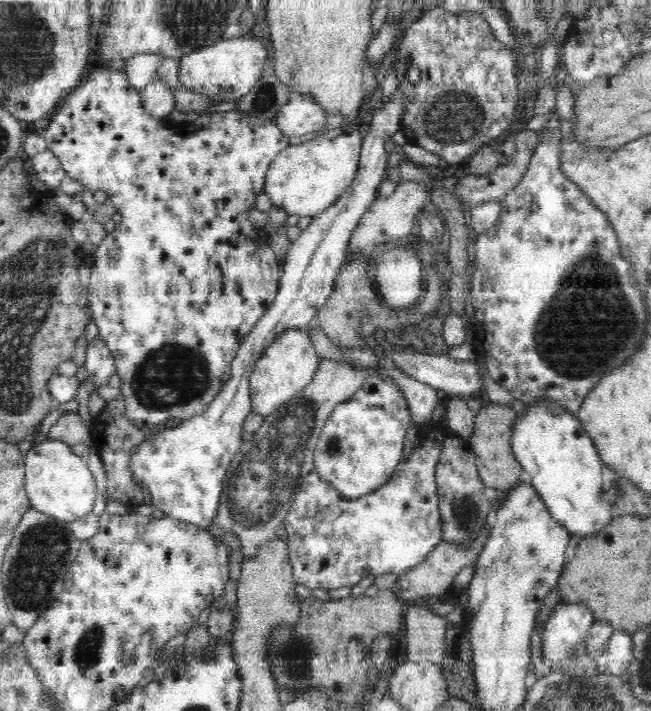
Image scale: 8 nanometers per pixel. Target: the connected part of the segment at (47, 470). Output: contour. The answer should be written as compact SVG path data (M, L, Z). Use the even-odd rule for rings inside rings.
M45 439L40 444L32 445L25 455L25 491L35 510L50 514L64 522L72 522L92 512L96 490L97 484L87 461L76 455L72 447L64 442Z

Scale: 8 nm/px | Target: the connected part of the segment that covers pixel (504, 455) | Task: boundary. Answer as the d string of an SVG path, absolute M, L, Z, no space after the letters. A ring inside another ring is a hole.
M491 403L482 407L474 417L473 434L469 436L467 443L476 455L478 474L486 486L495 488L502 493L514 486L522 476L525 476L524 470L511 448L511 427L513 420L517 418L516 411L503 403Z

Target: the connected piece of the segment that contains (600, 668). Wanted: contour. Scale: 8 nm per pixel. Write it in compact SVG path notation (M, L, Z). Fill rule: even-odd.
M614 630L605 648L595 660L598 675L619 677L620 674L625 674L628 670L628 662L632 660L631 636L624 631Z

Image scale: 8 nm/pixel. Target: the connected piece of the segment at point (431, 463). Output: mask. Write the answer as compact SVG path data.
M429 420L417 428L419 442L408 458L397 463L388 480L359 498L344 497L330 479L312 470L301 482L290 510L282 518L280 534L284 539L285 552L292 567L292 578L296 584L309 589L321 588L330 591L341 586L352 586L367 576L400 574L416 564L424 562L432 548L441 543L442 521L440 521L438 485L436 471L443 454L443 442L447 439L448 427L441 422Z

